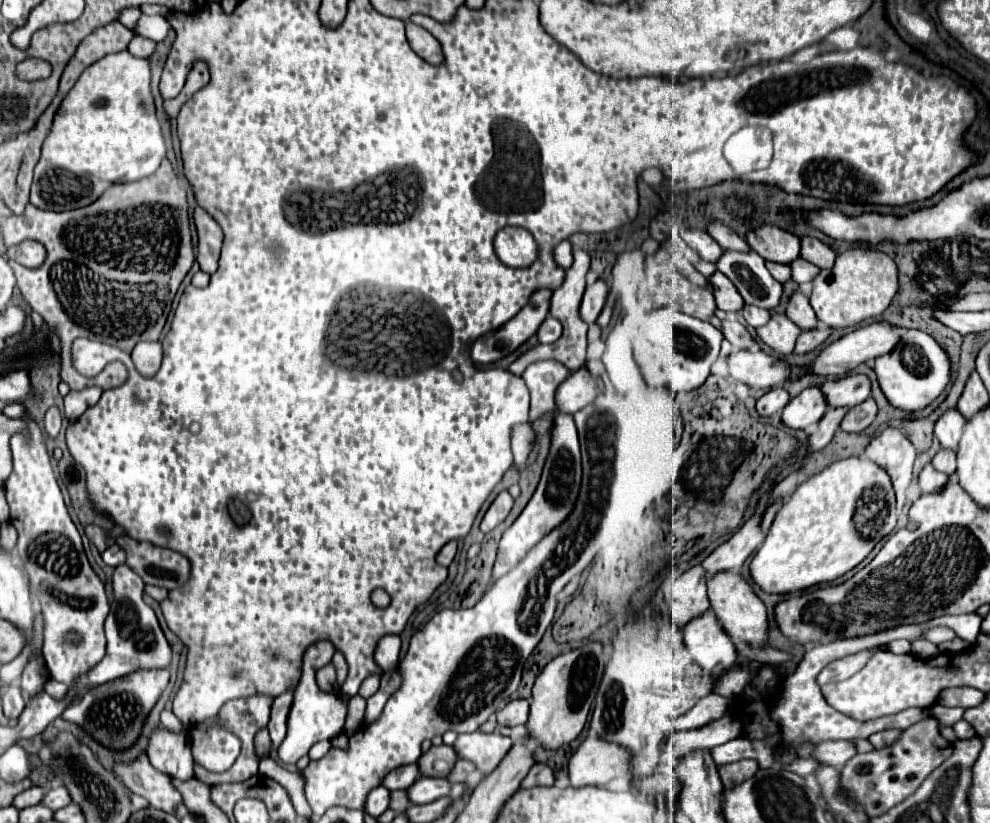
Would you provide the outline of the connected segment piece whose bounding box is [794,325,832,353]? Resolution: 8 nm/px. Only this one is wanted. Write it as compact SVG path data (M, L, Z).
M816 327L816 331L802 331L798 341L796 341L796 351L794 353L808 353L814 351L820 343L824 343L830 335L830 327Z

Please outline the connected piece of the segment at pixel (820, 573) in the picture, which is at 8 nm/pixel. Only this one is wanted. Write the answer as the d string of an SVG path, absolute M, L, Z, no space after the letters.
M862 457L840 459L804 481L782 505L764 545L754 555L750 563L754 581L768 593L790 593L822 581L832 581L856 567L886 535L880 531L878 539L864 539L852 519L862 491L874 485L892 487L888 473Z

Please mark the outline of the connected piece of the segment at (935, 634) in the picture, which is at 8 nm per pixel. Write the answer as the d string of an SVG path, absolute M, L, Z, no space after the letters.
M934 627L930 631L926 631L926 639L930 639L932 643L944 643L944 641L952 641L956 637L956 633L948 627Z

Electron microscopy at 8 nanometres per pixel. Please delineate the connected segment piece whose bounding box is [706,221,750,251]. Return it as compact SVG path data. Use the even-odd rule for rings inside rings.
M712 221L706 231L712 235L714 241L718 241L718 245L722 249L736 249L736 251L748 251L748 243L744 237L740 237L732 227L720 223L720 221Z

